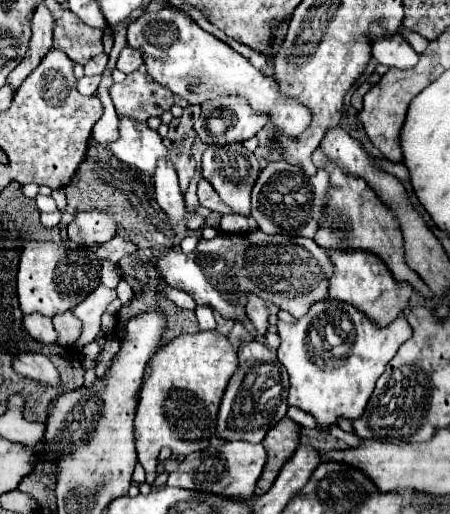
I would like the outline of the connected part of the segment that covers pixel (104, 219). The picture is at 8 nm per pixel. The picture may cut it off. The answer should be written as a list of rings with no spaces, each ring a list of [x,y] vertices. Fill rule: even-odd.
[[[86,210],[86,212],[78,212],[74,216],[74,222],[68,224],[68,238],[80,246],[92,246],[98,242],[108,242],[110,238],[114,238],[116,234],[116,220],[112,214],[104,212],[104,210]]]

